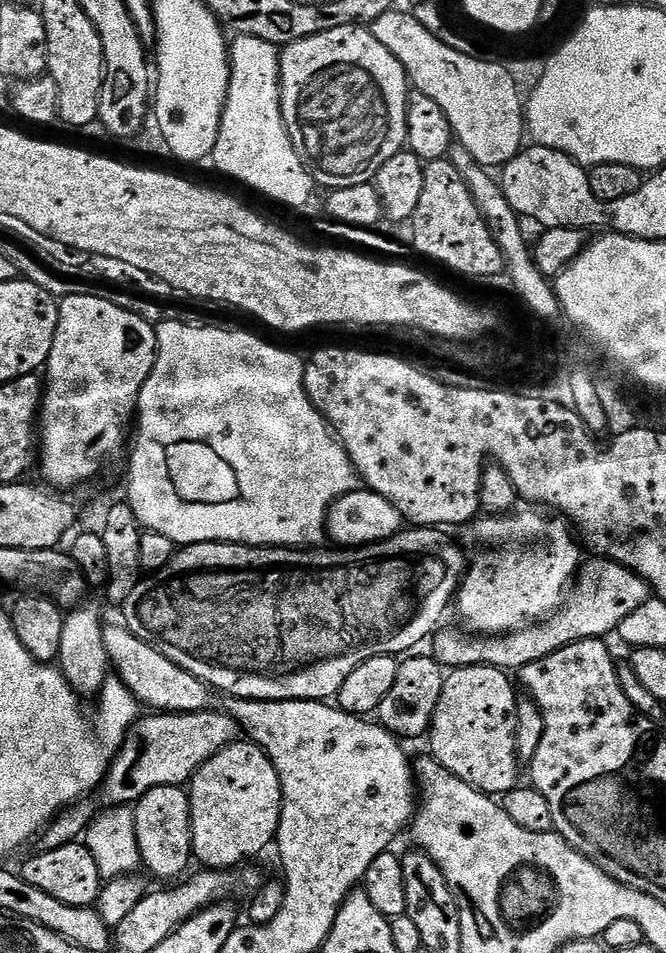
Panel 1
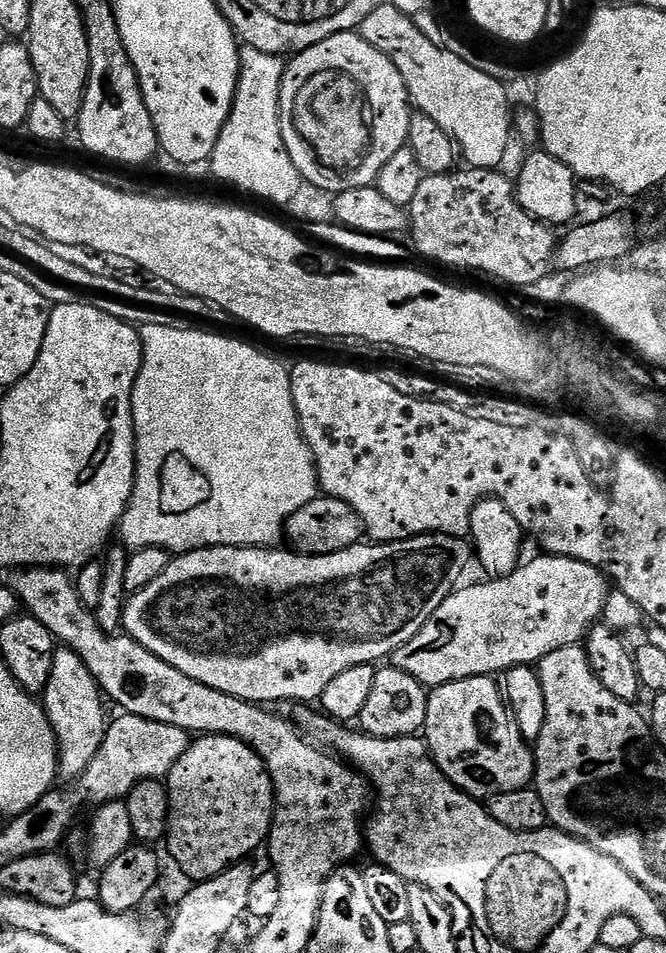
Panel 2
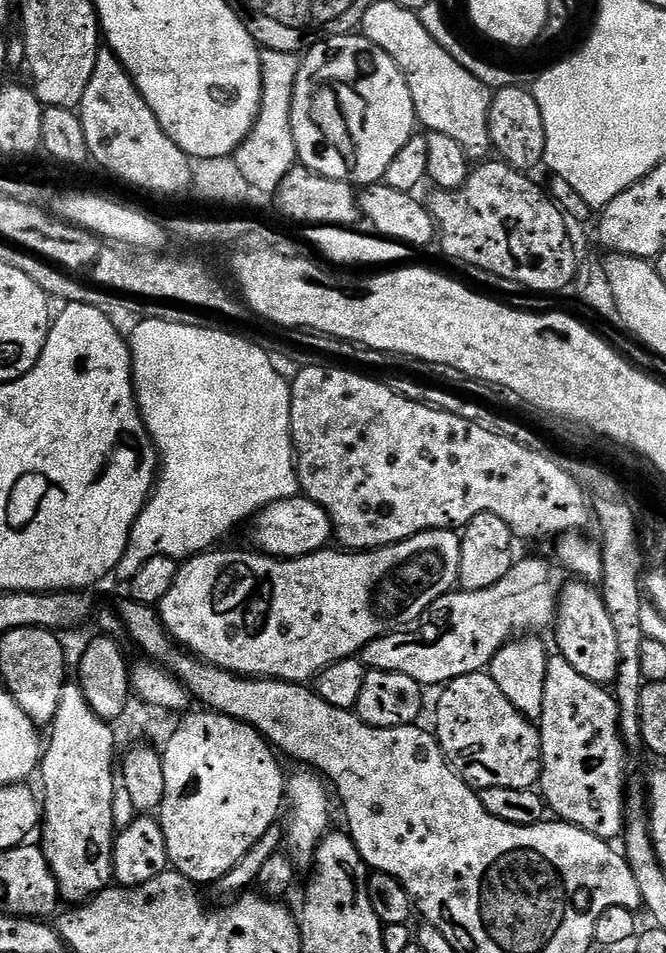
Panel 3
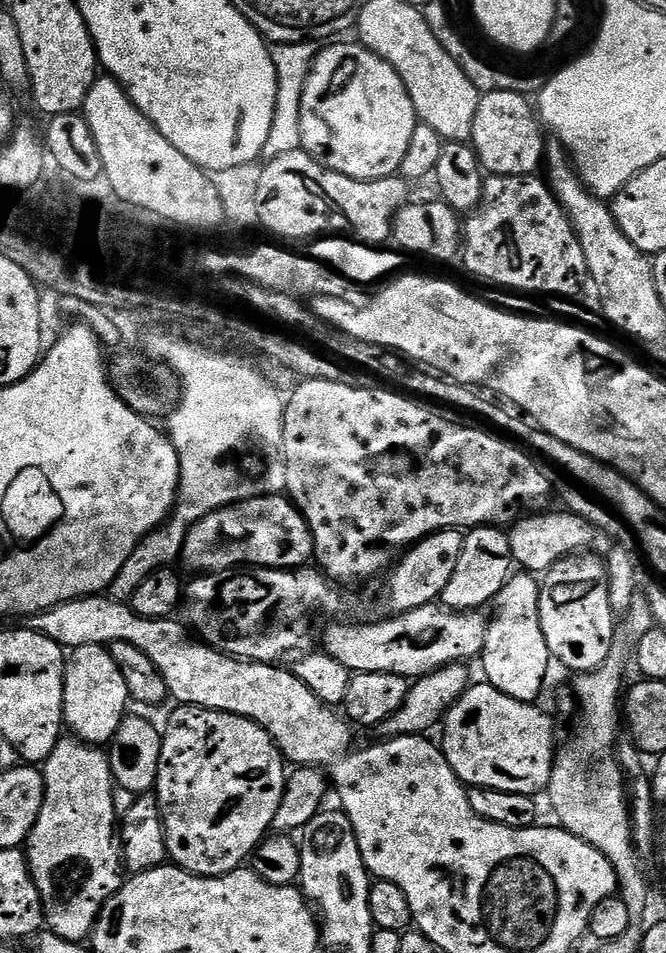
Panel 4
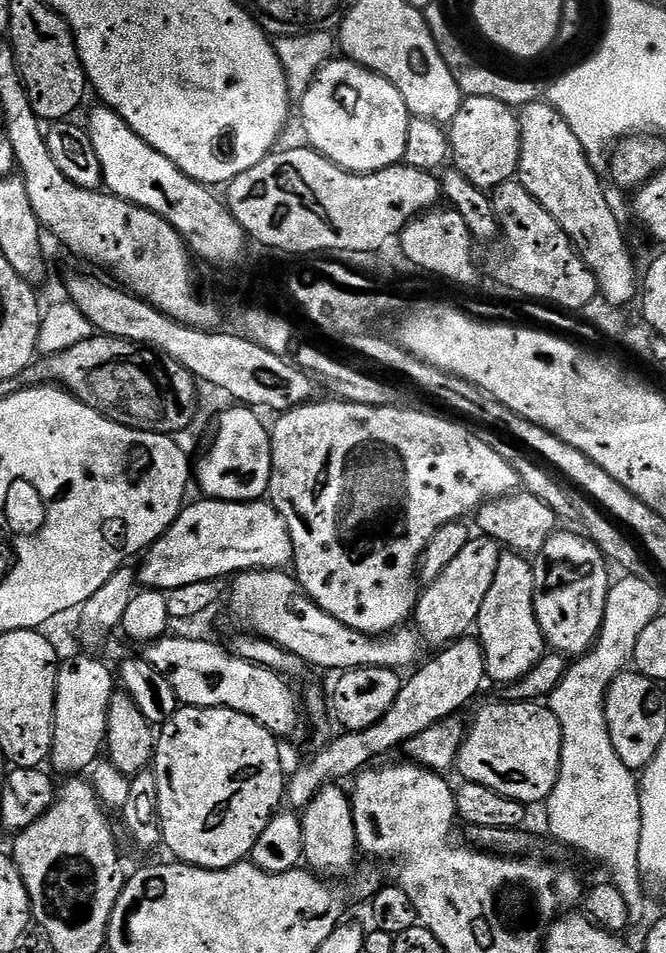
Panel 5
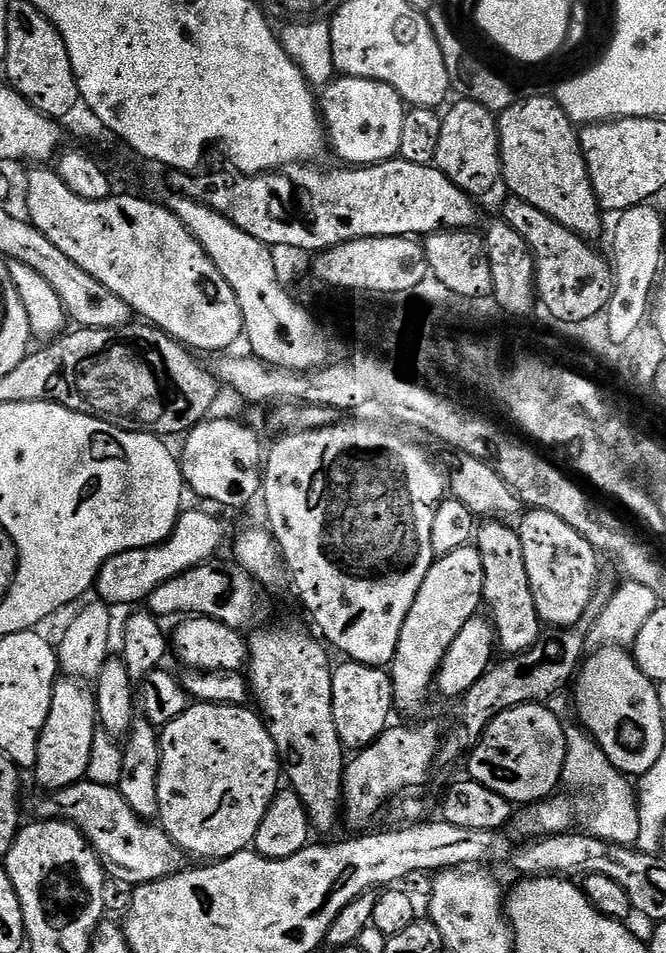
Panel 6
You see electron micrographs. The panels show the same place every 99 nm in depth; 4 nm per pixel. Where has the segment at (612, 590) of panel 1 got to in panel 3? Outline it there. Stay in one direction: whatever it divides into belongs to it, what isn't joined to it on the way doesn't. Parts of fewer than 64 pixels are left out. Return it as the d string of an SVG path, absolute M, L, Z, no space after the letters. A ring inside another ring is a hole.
M520 560L513 563L512 568L494 586L486 586L486 590L466 592L453 590L438 602L434 602L415 624L407 630L391 632L389 636L378 638L364 647L362 663L365 669L374 672L393 672L406 674L406 678L414 678L421 686L437 684L443 686L454 678L469 676L482 672L492 663L494 654L502 650L504 645L527 637L529 634L540 634L544 627L551 625L556 619L557 604L560 601L562 584L552 577L552 568L542 560Z

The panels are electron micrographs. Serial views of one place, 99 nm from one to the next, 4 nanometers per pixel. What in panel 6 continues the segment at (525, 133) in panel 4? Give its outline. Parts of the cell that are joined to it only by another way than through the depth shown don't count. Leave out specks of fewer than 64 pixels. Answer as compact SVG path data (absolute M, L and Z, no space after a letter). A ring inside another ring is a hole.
M457 99L456 104L441 117L442 131L435 154L435 167L473 198L488 193L501 181L499 121L480 103Z

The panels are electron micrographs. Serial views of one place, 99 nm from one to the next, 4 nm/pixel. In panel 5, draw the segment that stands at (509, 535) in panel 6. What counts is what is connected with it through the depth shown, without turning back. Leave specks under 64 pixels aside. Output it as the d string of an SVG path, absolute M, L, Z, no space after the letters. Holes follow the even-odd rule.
M501 551L494 586L486 593L482 610L478 610L475 635L484 651L487 679L511 686L520 681L546 654L546 643L538 618L535 617L535 574L533 561L518 552Z

